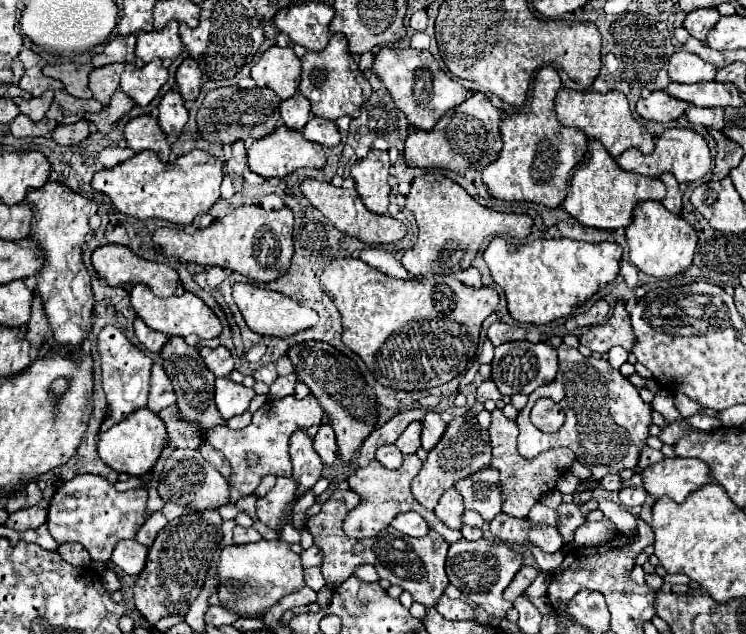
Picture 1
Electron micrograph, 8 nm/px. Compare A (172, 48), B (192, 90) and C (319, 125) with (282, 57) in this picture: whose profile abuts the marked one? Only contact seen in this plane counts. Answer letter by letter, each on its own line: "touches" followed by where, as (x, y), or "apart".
A: apart
B: apart
C: apart

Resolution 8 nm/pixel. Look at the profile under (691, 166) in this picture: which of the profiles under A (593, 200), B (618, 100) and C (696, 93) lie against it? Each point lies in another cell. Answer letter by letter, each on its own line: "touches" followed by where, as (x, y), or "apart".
A: touches (633, 172)
B: touches (639, 150)
C: apart

